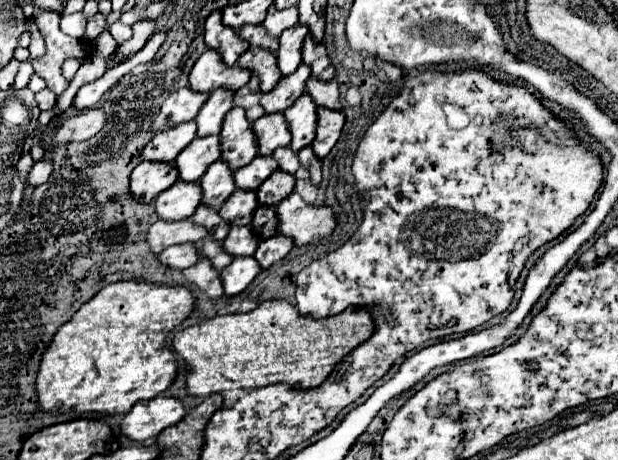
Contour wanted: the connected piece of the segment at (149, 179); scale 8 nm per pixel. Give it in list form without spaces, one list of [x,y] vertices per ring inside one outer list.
[[[142,161],[136,165],[130,177],[130,193],[136,201],[150,203],[162,191],[172,187],[178,181],[178,167],[174,161],[158,163],[158,161]]]

